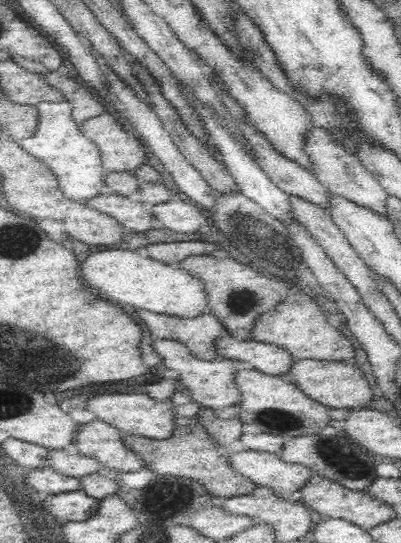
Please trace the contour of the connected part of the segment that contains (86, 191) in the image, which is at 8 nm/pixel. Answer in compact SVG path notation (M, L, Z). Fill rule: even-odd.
M69 100L63 102L41 102L38 104L41 111L39 129L31 138L17 141L25 150L33 155L45 159L51 168L55 168L57 176L61 178L61 189L67 197L80 202L99 195L114 193L115 188L107 183L105 176L110 173L103 164L103 153L99 145L81 131L81 125L73 117L73 107Z

